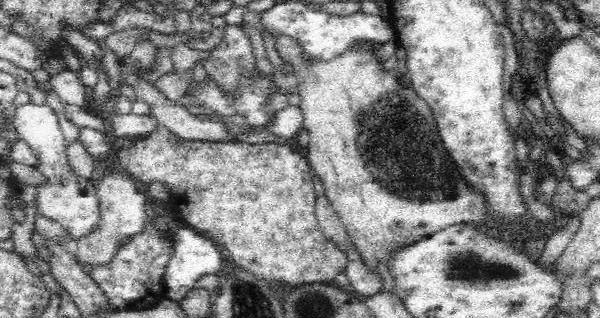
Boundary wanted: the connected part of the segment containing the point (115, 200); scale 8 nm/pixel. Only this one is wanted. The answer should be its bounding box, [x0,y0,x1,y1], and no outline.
[73,171,152,269]

